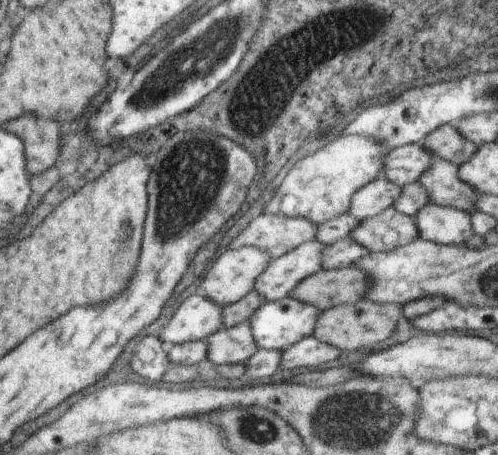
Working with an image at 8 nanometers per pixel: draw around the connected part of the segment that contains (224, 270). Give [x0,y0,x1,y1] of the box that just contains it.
[199,245,272,308]

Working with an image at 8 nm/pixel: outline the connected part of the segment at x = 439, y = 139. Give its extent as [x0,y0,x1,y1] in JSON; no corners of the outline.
[422,124,479,166]

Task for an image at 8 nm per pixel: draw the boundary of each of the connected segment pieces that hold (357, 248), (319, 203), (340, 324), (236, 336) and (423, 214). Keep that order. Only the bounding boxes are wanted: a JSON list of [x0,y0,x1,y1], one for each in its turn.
[[323,236,369,269],[264,134,390,226],[313,299,403,353],[206,320,259,365],[414,205,474,245]]

